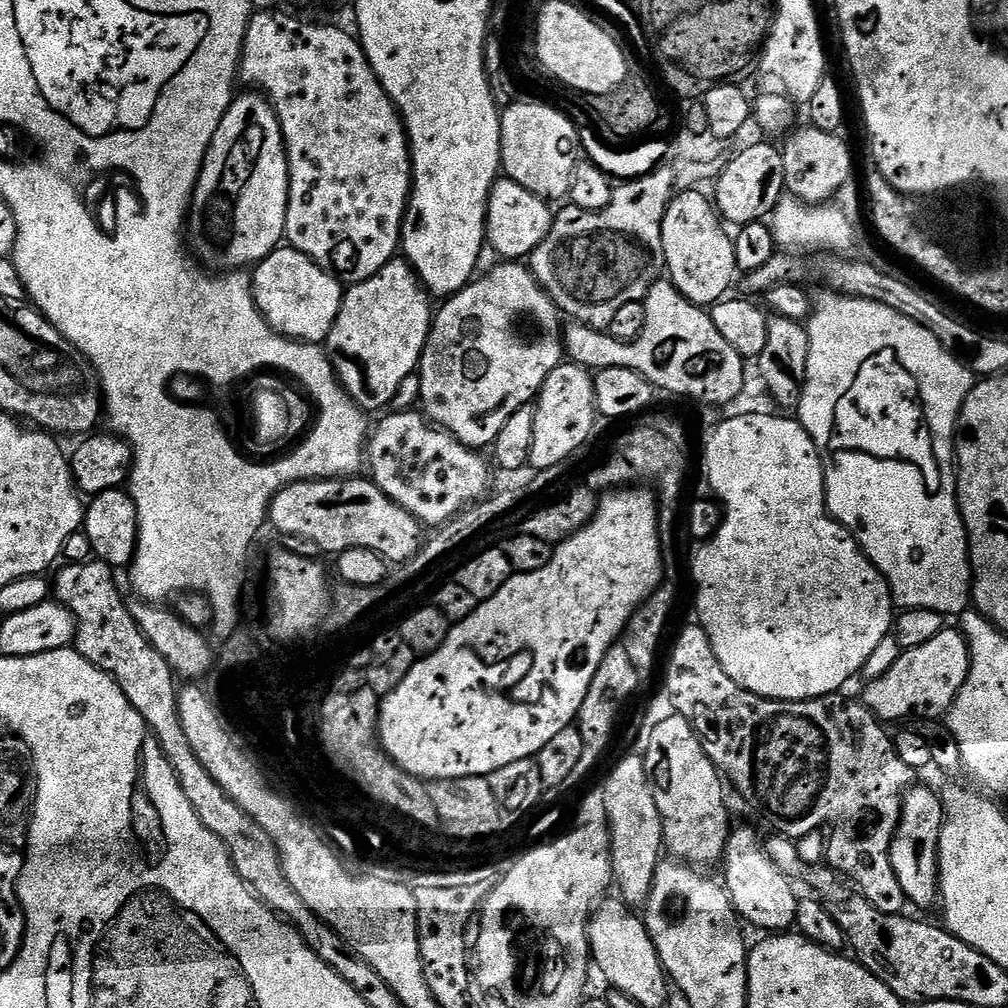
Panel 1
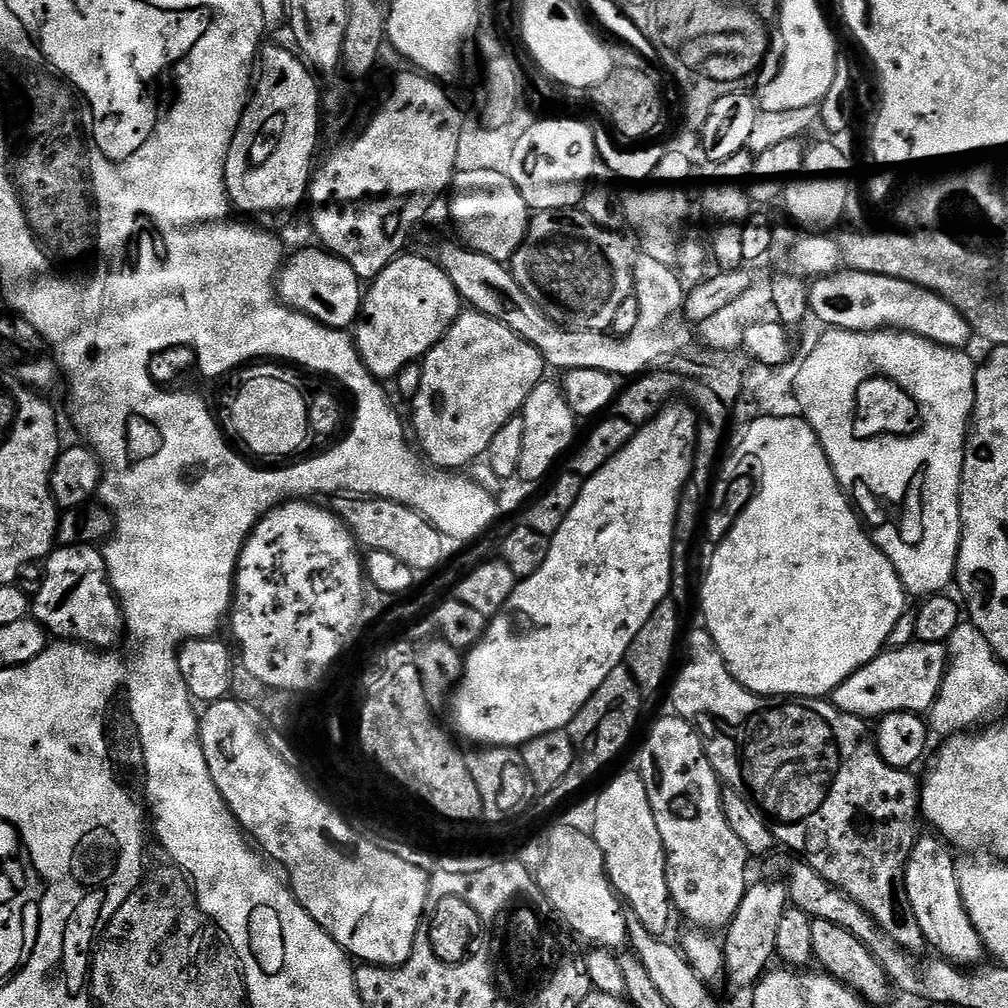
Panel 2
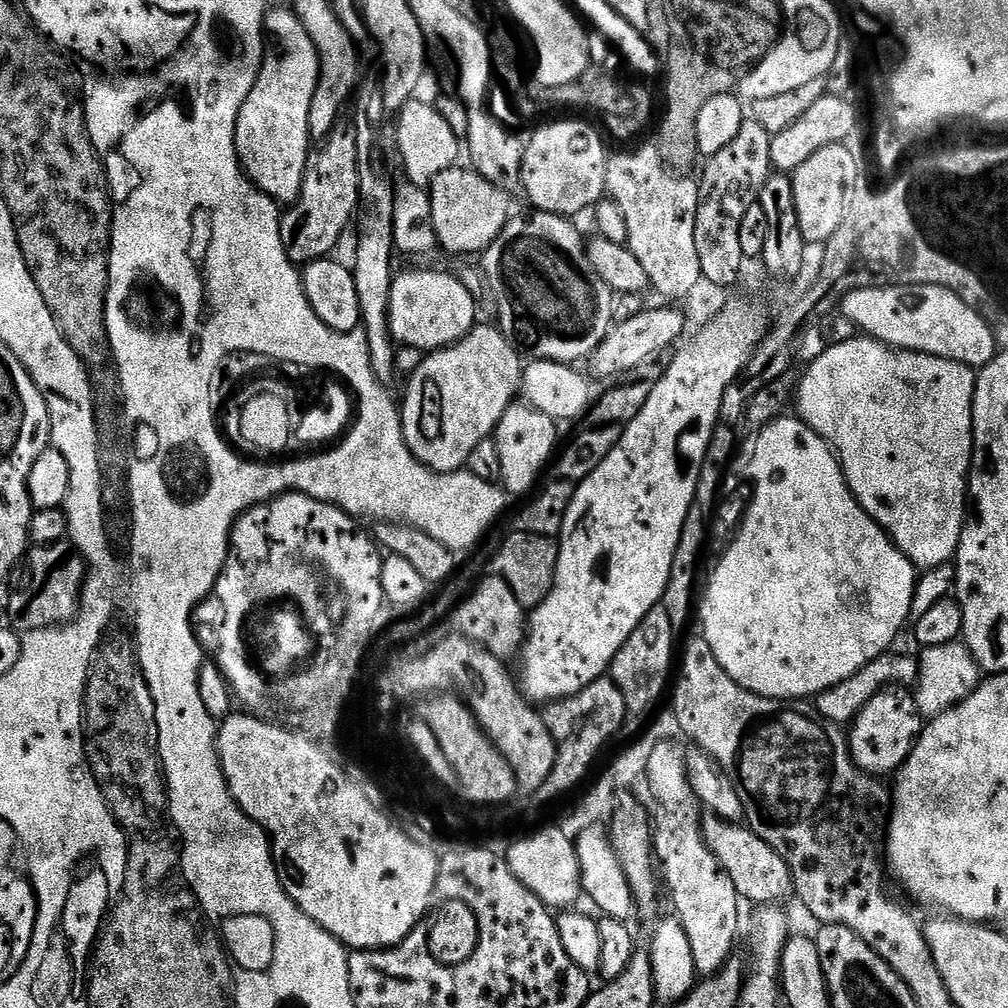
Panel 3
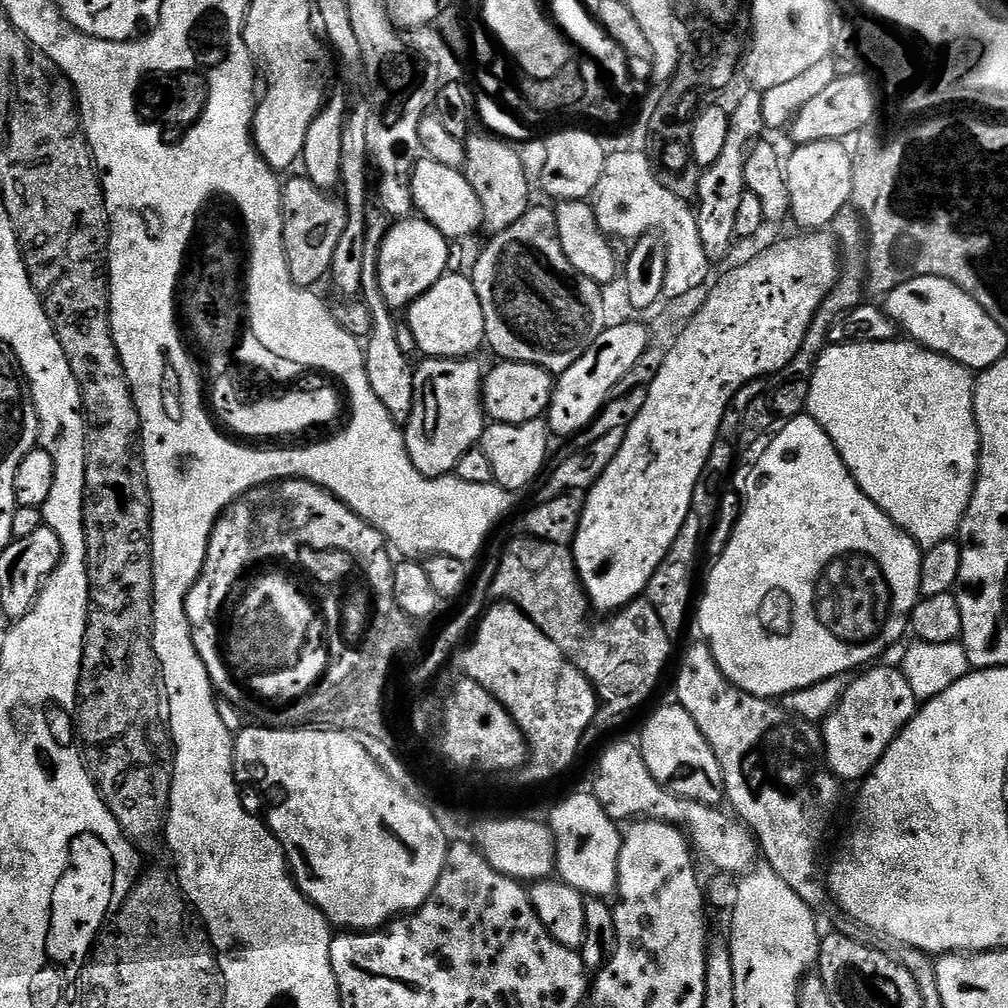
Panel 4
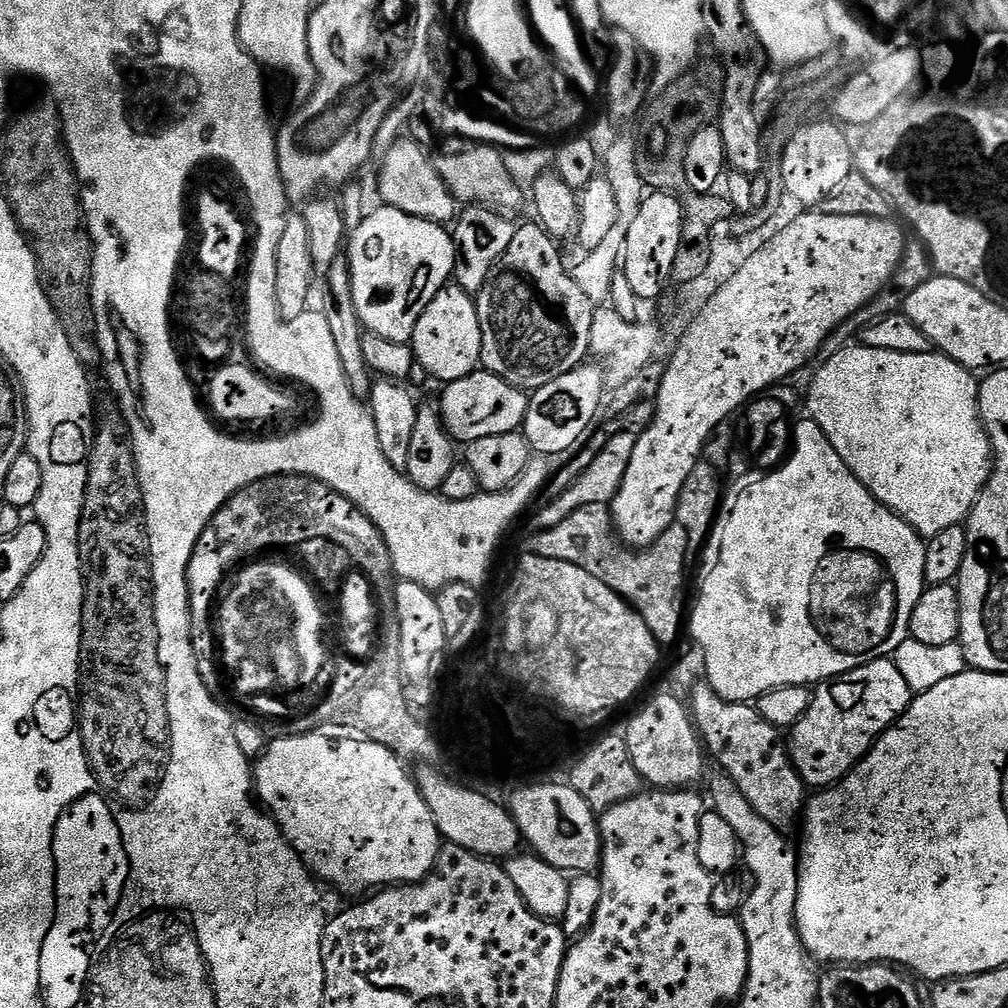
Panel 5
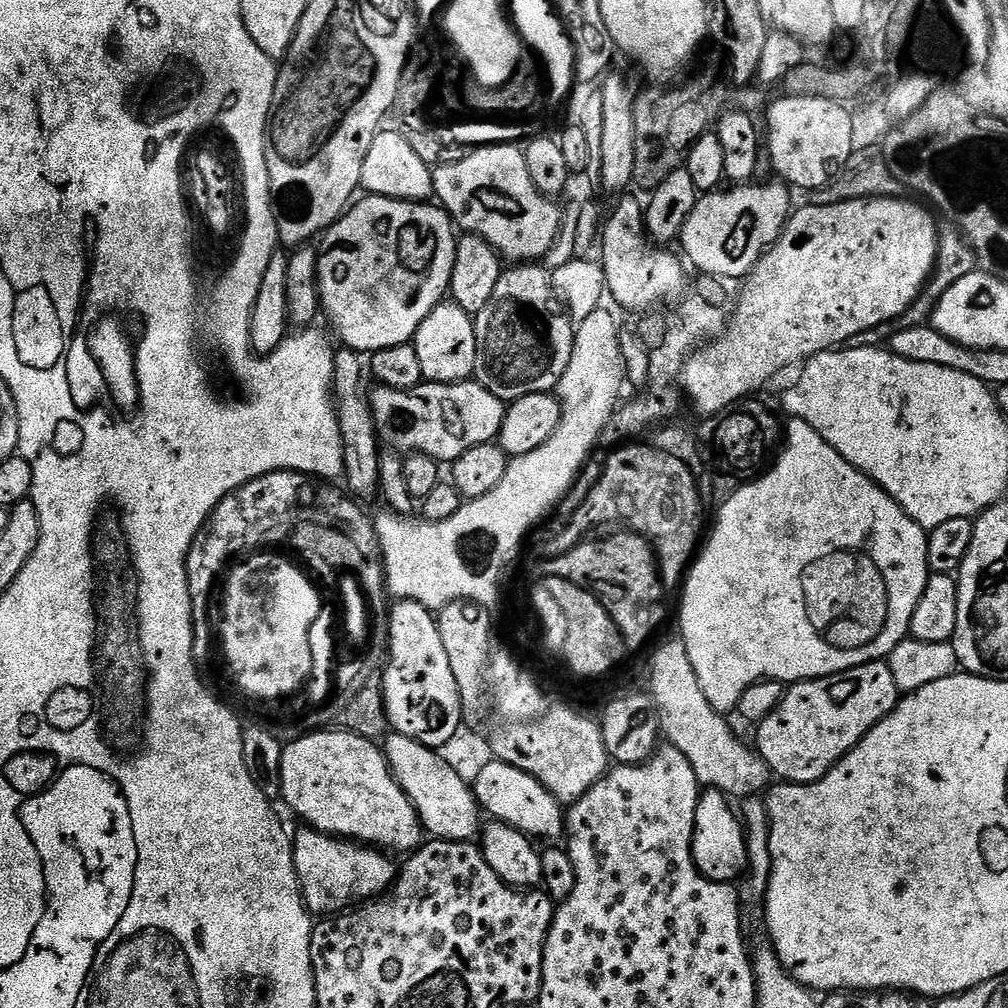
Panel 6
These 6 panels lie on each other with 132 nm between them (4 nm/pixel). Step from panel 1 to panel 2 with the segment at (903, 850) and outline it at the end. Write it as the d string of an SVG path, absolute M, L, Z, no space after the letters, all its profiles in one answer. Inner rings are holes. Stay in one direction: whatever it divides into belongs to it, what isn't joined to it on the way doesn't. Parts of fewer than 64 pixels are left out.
M921 835L912 847L908 865L904 868L904 885L914 918L918 918L918 926L922 926L925 945L933 948L937 957L949 960L954 965L976 966L986 956L986 949L962 902L958 864L944 851L945 845L935 835Z

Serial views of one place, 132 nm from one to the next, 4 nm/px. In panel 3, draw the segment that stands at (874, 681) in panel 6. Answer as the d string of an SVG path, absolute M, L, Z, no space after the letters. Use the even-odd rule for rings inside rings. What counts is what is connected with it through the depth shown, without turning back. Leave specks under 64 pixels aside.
M896 686L891 690L879 692L877 696L870 698L870 702L866 702L866 706L862 706L862 710L850 725L847 737L848 751L852 754L852 761L863 772L869 772L872 776L891 777L899 772L906 762L925 723L925 717L921 716L916 705L915 695L907 687Z

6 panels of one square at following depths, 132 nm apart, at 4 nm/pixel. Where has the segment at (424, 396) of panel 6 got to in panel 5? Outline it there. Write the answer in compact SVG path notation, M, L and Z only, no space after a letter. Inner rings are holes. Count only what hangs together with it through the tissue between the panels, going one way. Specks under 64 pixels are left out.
M483 370L471 372L466 378L447 381L443 388L438 411L453 441L464 440L463 443L469 445L478 438L521 431L530 399L525 389L515 388L510 382Z

